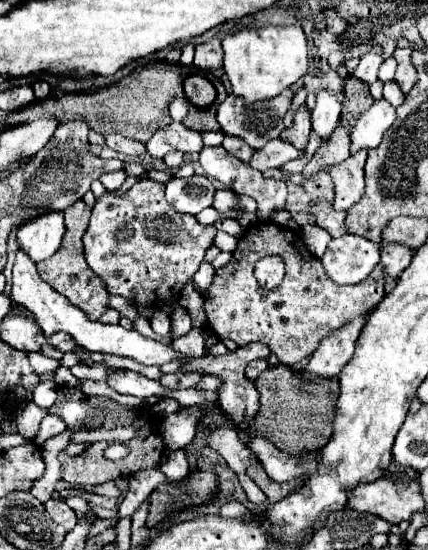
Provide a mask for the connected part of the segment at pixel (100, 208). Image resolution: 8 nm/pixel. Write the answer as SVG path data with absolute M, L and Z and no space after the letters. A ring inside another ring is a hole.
M144 176L122 196L106 192L96 200L88 230L84 234L84 254L88 266L94 270L96 276L102 278L110 294L124 296L136 306L160 306L166 300L176 300L180 290L184 290L184 286L192 280L192 276L198 272L204 260L206 250L214 244L216 232L216 226L204 226L192 214L174 212L174 208L170 208L170 204L164 198L164 184L156 184Z

